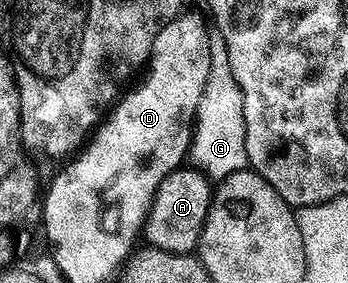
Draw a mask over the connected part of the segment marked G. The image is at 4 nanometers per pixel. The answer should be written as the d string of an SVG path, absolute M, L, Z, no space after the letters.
M218 32L207 35L207 47L211 53L209 76L205 80L205 92L197 104L195 125L191 136L189 162L194 169L203 171L212 180L228 178L233 172L248 169L245 152L245 118L243 97L227 59L227 45Z

